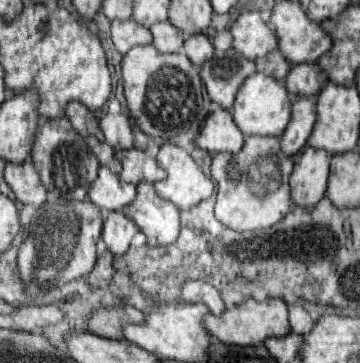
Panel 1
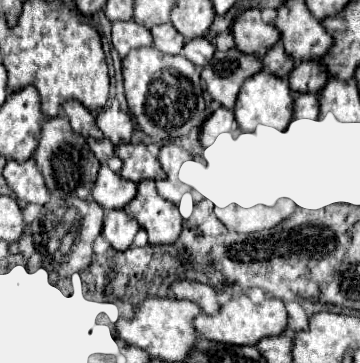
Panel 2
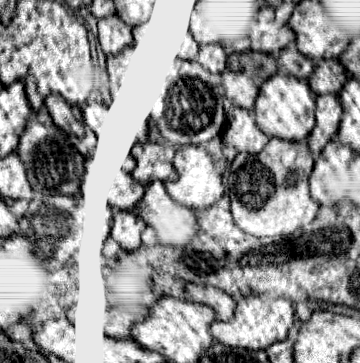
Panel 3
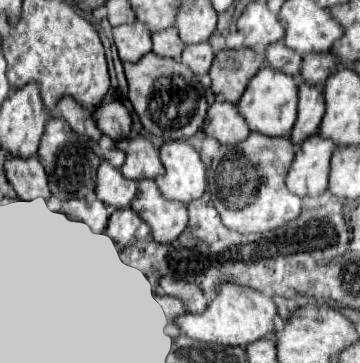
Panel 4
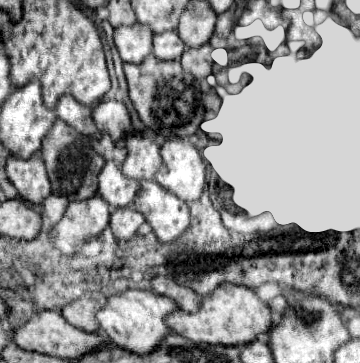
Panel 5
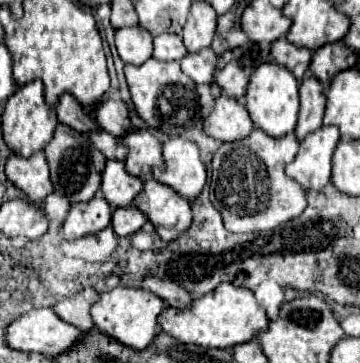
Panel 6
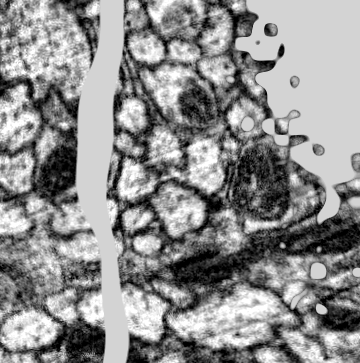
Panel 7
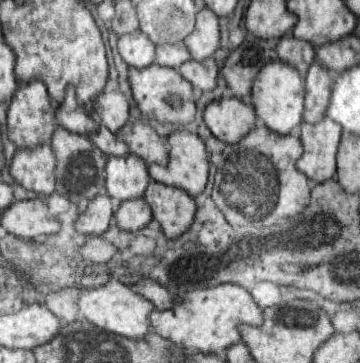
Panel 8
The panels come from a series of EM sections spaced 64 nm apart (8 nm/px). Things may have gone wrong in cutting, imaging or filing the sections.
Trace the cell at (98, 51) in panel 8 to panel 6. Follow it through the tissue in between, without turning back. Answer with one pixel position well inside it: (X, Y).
(55, 42)

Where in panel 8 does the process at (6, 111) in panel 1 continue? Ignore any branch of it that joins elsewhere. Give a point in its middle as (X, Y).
(31, 118)

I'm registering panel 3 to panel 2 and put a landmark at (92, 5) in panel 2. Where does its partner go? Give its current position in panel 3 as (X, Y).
(80, 2)

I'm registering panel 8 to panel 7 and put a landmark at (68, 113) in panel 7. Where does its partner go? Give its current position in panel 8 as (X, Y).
(84, 113)

